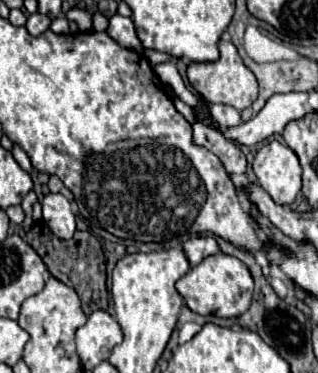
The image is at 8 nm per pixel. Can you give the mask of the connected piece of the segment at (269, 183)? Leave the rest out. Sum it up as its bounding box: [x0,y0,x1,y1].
[253,143,301,205]

